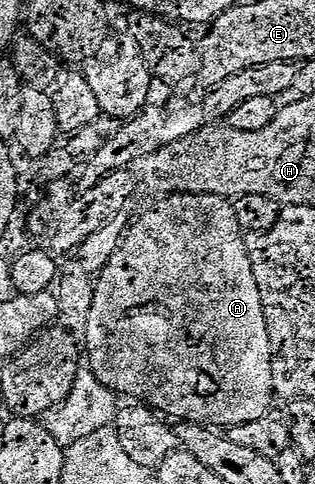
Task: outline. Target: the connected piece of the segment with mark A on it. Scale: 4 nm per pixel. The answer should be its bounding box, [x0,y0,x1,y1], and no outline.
[83,195,274,429]

